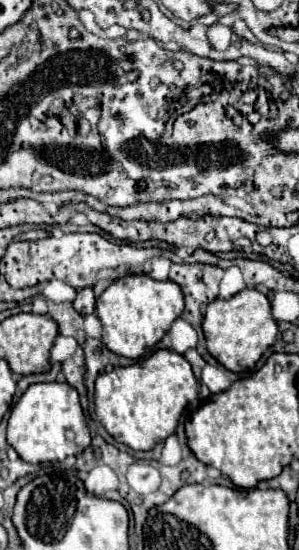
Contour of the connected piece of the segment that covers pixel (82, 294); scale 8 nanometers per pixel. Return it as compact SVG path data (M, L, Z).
M83 288L77 292L77 298L73 302L75 310L83 316L87 314L93 314L95 312L95 294L93 294L93 288Z

